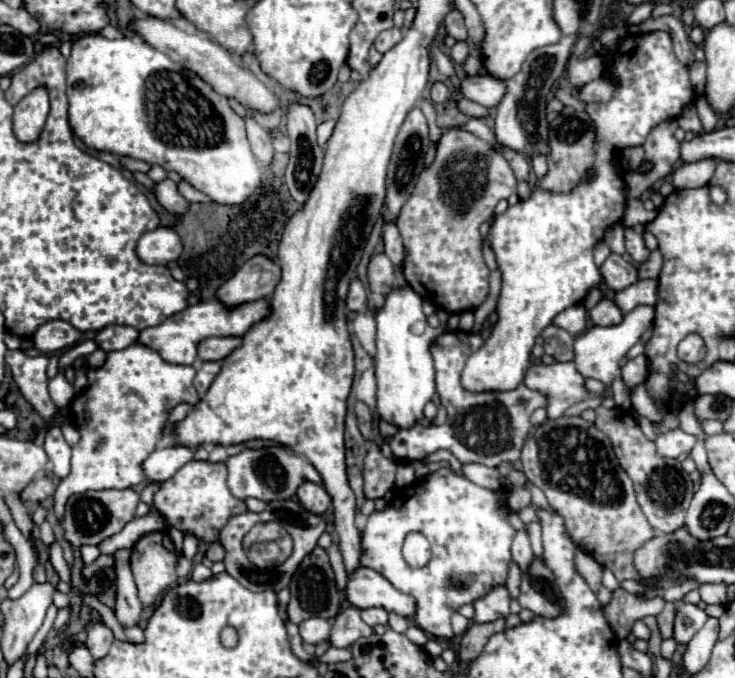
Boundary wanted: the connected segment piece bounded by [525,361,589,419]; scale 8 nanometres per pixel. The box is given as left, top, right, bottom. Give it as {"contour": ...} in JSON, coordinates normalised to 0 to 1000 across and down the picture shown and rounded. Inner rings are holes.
{"contour":[[[780,532],[755,538],[722,538],[714,553],[714,568],[744,583],[747,618],[763,615],[771,600],[793,591],[801,583],[796,574],[796,556],[782,544]]]}

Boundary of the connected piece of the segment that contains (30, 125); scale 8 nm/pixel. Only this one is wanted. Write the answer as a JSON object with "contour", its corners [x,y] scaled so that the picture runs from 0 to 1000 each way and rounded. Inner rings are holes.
{"contour":[[[48,128],[20,155],[18,193],[23,205],[39,211],[56,196],[67,170],[67,137],[61,128]]]}

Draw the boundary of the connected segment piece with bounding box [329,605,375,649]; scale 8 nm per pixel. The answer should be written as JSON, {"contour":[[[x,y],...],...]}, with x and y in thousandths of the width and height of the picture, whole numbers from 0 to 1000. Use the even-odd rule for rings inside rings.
{"contour":[[[472,892],[456,910],[456,919],[453,919],[453,928],[448,937],[448,951],[467,957],[491,940],[505,940],[507,934],[510,931],[505,931],[505,925],[497,922],[497,916],[488,910],[488,898],[480,892]]]}

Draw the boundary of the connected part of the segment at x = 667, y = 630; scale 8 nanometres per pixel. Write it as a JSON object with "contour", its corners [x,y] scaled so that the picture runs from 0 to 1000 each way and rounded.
{"contour":[[[907,889],[905,898],[894,907],[894,916],[897,916],[897,928],[899,928],[902,942],[907,942],[907,940],[916,937],[916,913],[918,913],[918,892],[916,889]]]}

